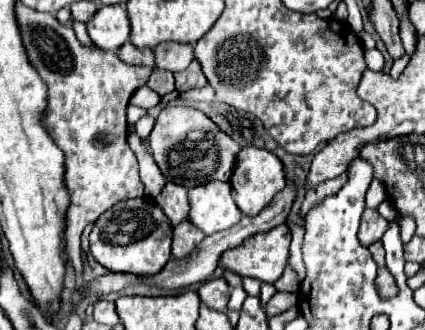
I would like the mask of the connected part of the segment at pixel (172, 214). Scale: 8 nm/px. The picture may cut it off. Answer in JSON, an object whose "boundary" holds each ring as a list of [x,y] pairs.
{"boundary":[[[168,183],[162,193],[156,197],[156,205],[168,215],[172,225],[178,225],[188,217],[190,203],[188,203],[188,189],[176,183]]]}

